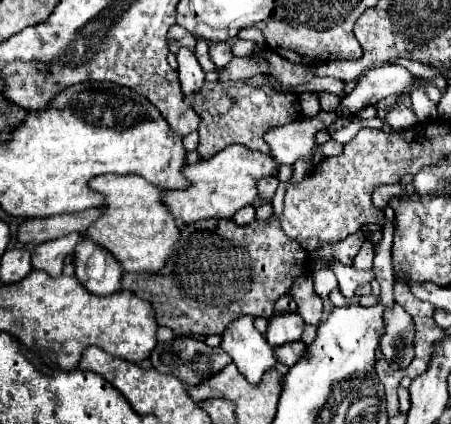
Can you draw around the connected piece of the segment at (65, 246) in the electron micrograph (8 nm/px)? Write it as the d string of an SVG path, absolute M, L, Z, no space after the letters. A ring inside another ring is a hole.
M68 234L44 244L38 244L32 250L32 266L36 270L46 270L50 276L60 276L62 274L62 266L64 266L64 258L68 254L74 254L76 244L80 242L82 236L78 234Z

